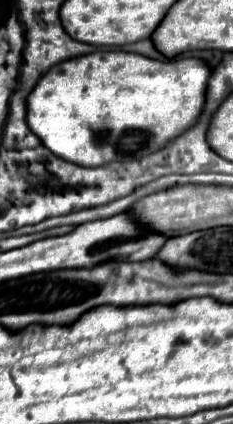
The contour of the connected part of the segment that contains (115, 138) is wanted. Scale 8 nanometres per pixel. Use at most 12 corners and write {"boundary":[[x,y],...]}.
{"boundary":[[111,50],[57,64],[27,124],[59,158],[143,158],[211,68]]}

